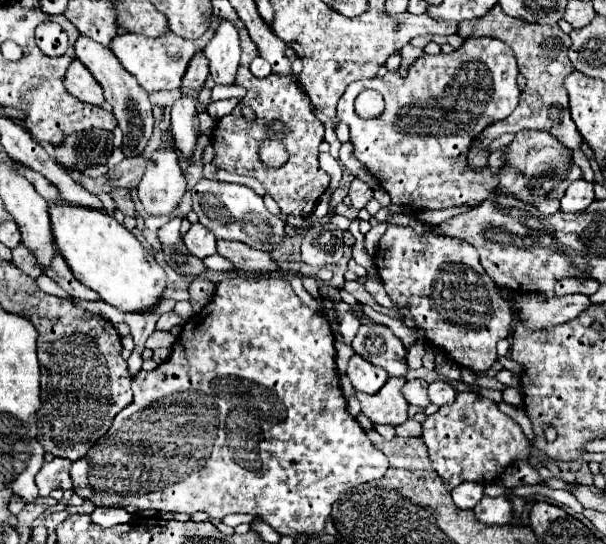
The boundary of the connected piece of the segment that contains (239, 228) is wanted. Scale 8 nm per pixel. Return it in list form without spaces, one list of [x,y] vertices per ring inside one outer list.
[[[199,180],[193,190],[193,210],[199,216],[199,222],[207,226],[217,238],[225,240],[237,240],[247,246],[259,248],[259,250],[271,250],[271,226],[267,220],[273,220],[273,214],[265,210],[263,198],[257,196],[251,188],[243,184],[227,184],[227,182],[215,182],[215,180]]]

